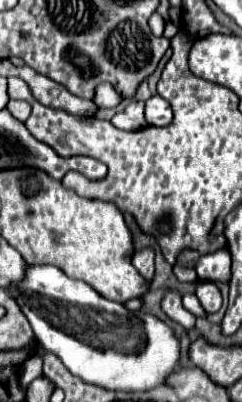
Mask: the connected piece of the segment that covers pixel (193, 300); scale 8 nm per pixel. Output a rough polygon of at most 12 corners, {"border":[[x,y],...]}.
{"border":[[186,294],[184,308],[194,316],[206,316],[200,300],[194,294]]}

